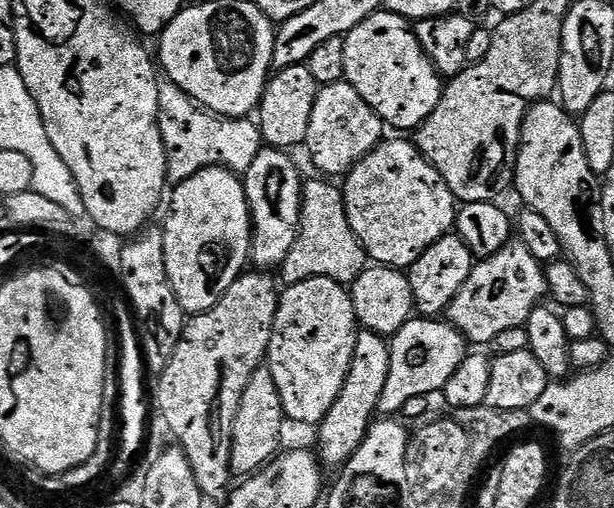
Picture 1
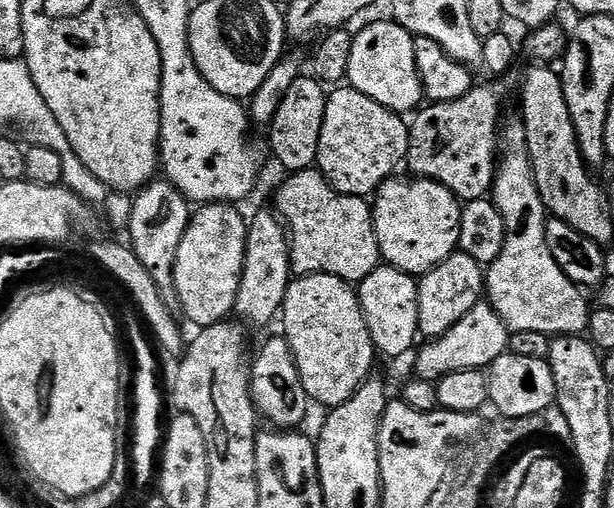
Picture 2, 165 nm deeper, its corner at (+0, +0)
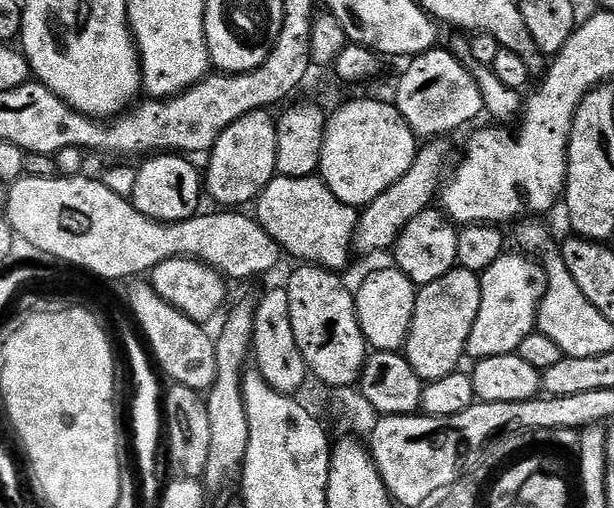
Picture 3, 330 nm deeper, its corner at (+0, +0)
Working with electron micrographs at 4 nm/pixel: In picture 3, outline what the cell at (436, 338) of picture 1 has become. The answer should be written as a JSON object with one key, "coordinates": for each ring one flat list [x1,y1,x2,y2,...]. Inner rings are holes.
{"coordinates":[[508,259,497,260,490,274,483,277,482,306,478,310,478,318,474,318,466,351,473,361,513,355,536,328,536,309,548,289,543,263]]}

